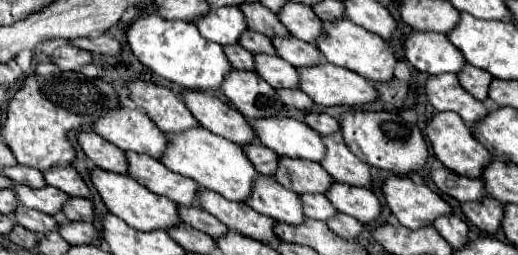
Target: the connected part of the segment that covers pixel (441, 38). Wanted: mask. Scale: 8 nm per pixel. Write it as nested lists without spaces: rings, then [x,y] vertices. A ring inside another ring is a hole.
[[[410,32],[402,40],[406,60],[420,72],[444,74],[460,72],[466,64],[464,56],[450,44],[446,34],[438,32]]]

